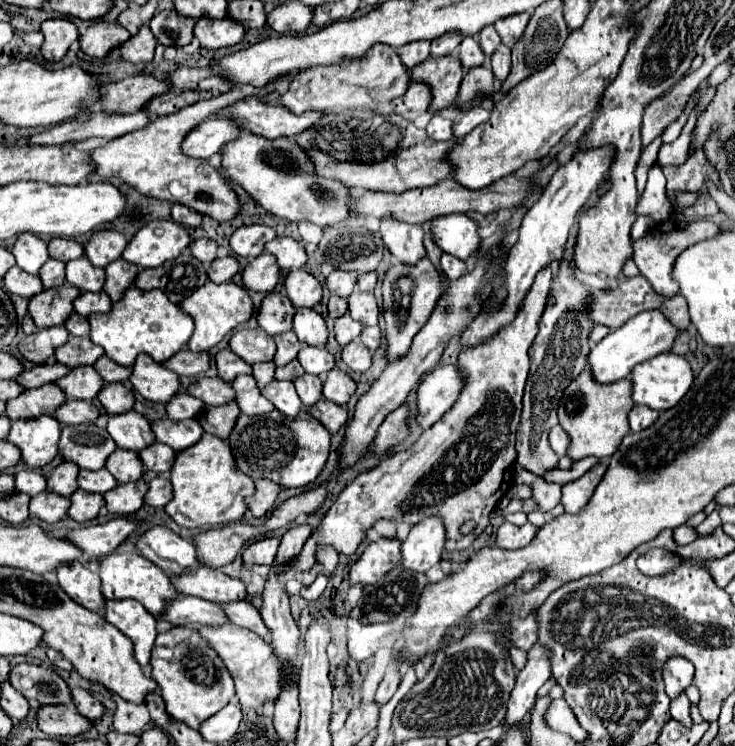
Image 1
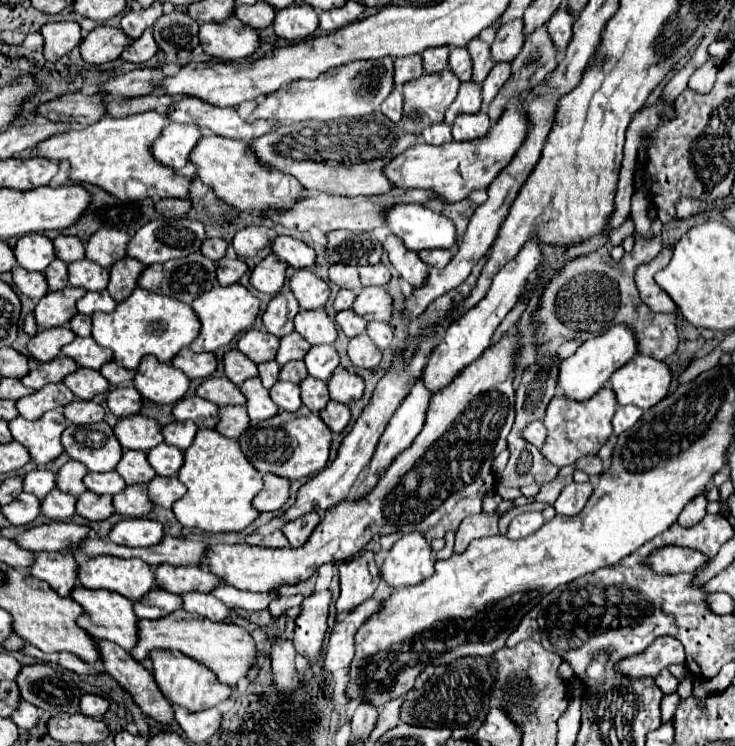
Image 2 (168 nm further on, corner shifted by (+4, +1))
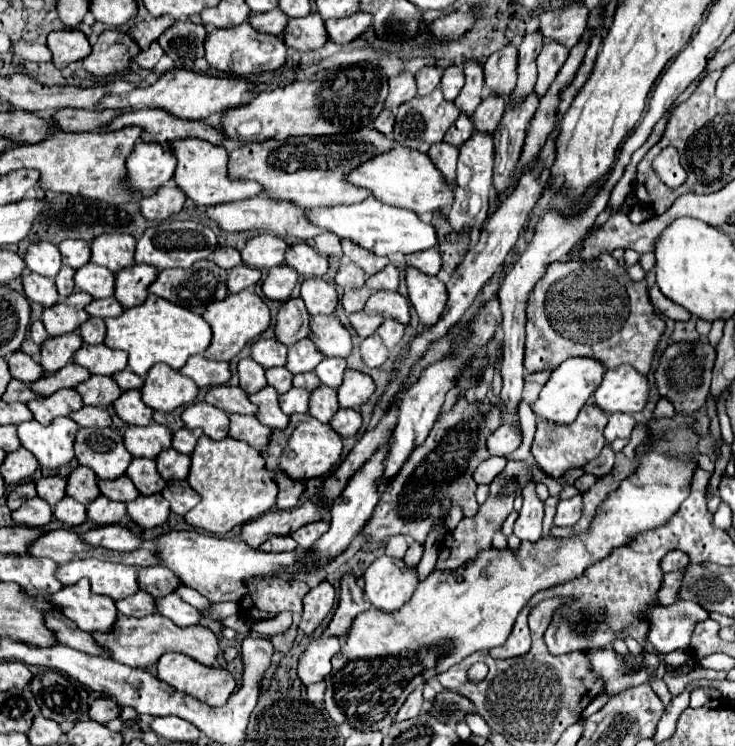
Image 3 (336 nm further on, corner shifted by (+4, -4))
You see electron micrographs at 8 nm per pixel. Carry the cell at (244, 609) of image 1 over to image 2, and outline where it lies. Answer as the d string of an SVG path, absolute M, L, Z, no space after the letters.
M181 594L183 598L183 610L201 614L205 618L211 618L215 622L225 622L231 616L231 608L227 608L221 600L217 600L211 594Z

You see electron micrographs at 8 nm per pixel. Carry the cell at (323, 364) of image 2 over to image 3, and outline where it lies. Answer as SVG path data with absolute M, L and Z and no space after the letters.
M325 357L319 367L315 369L317 377L321 379L323 385L337 389L343 383L343 373L345 373L345 359L337 359L337 357Z

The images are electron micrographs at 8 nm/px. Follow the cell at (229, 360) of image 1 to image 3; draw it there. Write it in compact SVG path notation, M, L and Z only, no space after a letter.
M243 359L239 361L239 381L241 381L241 389L247 393L257 393L263 387L267 387L267 379L265 379L265 369L255 363L253 359Z

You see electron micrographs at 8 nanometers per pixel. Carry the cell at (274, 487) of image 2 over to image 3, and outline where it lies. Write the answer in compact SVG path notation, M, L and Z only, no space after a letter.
M277 471L275 473L275 483L279 487L279 499L277 499L277 507L279 509L295 509L299 505L301 495L305 493L307 485L305 481L295 481L291 479L285 471Z

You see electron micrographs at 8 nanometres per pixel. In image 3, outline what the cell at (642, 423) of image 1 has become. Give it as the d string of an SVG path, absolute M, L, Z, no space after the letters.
M611 413L611 415L609 415L609 423L607 423L607 427L605 427L603 435L605 435L607 443L615 441L617 437L629 439L629 437L631 437L631 431L633 431L633 427L635 427L635 425L637 425L637 423L635 423L633 415L623 415L623 413Z

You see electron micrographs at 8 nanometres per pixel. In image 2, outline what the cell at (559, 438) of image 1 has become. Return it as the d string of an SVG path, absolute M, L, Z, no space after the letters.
M539 420L531 422L531 424L525 428L523 438L527 438L527 440L529 440L531 444L535 444L537 448L543 448L545 438L547 438L547 428L545 428L545 424L539 422Z

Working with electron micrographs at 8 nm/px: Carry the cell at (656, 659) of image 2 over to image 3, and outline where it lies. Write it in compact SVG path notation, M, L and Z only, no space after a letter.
M677 601L665 607L651 607L649 641L657 647L659 655L671 653L681 647L689 647L689 631L709 617L695 601Z

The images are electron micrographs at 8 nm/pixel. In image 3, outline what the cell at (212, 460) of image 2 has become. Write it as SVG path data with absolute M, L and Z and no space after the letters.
M203 435L191 455L193 465L187 481L201 495L201 503L193 507L185 519L189 525L203 529L207 533L227 533L233 527L239 527L259 515L267 513L275 507L277 499L277 483L273 481L271 469L265 467L265 459L259 449L251 447L245 441L237 441L233 437L213 441Z

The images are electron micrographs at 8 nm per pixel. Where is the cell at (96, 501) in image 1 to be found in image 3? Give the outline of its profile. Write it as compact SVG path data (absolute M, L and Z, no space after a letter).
M99 495L87 507L87 515L97 525L111 525L111 523L121 523L121 519L127 515L127 507L125 507L125 503L117 503L117 501L111 501L111 499Z

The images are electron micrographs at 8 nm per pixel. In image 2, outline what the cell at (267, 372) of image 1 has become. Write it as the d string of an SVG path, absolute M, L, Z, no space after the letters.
M273 360L259 364L259 378L261 378L261 382L263 382L263 386L265 386L267 390L277 382L279 370L281 370L281 366L279 366L277 362L273 362Z

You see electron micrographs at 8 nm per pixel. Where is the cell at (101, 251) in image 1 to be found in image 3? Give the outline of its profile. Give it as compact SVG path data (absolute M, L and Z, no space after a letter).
M99 235L91 243L91 261L119 273L135 263L135 243L133 235Z

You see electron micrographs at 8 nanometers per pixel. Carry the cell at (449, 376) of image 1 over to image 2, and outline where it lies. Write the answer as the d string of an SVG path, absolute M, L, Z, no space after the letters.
M419 380L419 382L411 388L411 392L407 394L407 398L401 402L401 406L395 410L393 418L389 420L389 424L387 424L387 428L385 428L385 432L383 432L379 444L377 444L375 456L373 456L373 460L371 460L371 464L369 464L367 480L365 480L365 484L355 492L355 498L361 498L363 494L367 494L367 490L377 482L377 476L393 462L393 458L395 458L399 452L403 452L407 446L411 446L413 438L423 430L423 424L425 424L425 418L427 418L427 410L429 410L431 398L433 398L433 392L427 390L427 386L423 384L423 380Z

